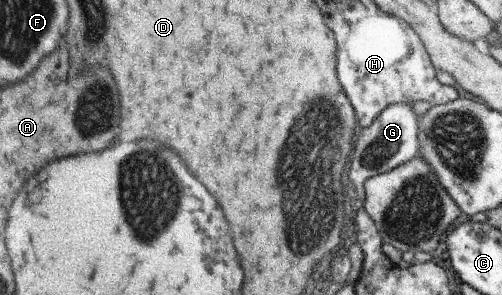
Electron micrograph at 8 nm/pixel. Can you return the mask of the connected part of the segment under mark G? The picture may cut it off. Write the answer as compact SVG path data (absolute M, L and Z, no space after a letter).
M392 103L364 127L360 133L359 144L351 162L351 171L346 173L346 182L350 182L353 195L363 198L365 183L373 176L390 172L397 166L406 164L419 154L419 122L413 103Z

